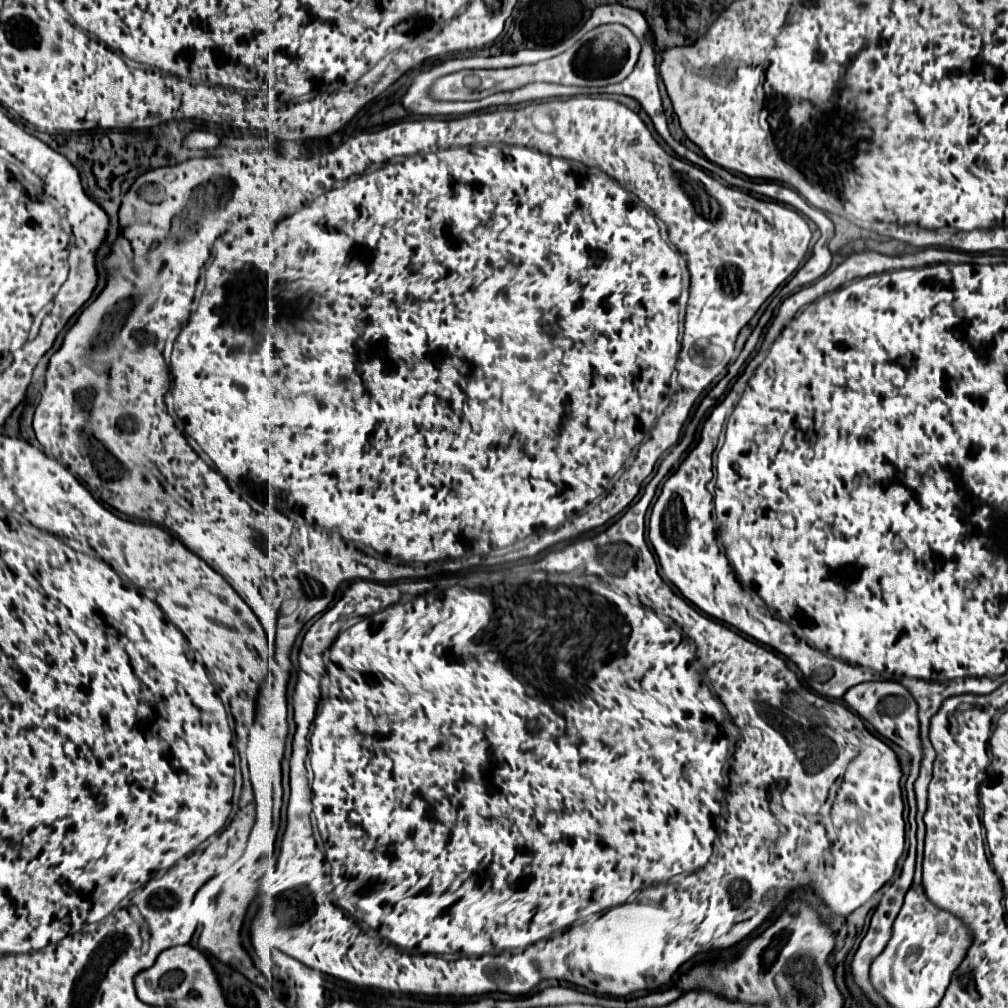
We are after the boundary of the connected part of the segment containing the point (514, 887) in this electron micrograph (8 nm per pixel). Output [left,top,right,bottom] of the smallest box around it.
[260,3,904,997]

